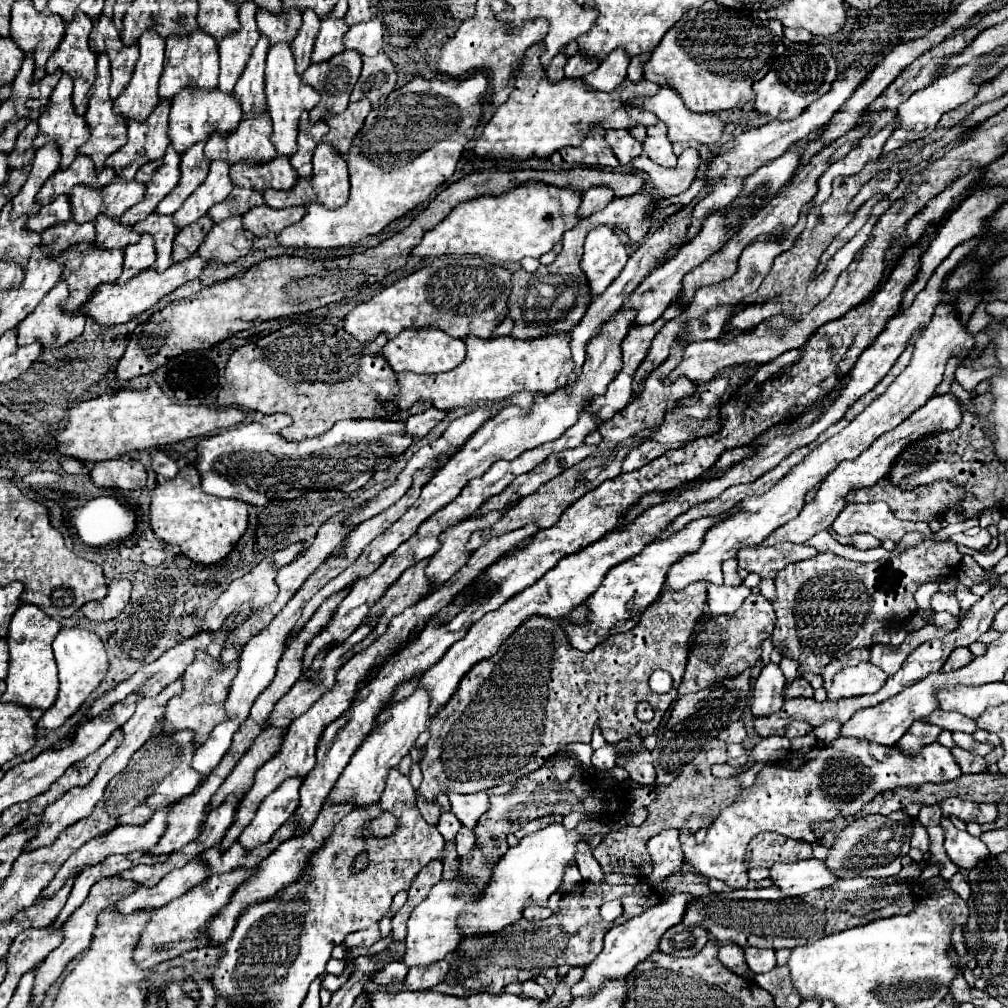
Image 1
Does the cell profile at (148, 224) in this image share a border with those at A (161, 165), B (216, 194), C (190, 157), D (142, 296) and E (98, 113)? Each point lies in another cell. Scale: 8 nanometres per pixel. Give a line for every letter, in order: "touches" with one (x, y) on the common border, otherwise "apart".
A: touches (143, 218)
B: touches (174, 222)
C: touches (162, 214)
D: touches (164, 270)
E: apart

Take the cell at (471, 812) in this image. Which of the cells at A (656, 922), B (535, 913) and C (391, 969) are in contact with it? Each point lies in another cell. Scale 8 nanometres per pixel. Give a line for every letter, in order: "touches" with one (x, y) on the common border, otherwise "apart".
A: apart
B: apart
C: apart

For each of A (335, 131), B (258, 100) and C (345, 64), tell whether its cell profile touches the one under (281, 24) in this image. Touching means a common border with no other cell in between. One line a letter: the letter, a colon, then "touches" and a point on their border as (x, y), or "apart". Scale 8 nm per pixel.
A: apart
B: touches (266, 37)
C: apart

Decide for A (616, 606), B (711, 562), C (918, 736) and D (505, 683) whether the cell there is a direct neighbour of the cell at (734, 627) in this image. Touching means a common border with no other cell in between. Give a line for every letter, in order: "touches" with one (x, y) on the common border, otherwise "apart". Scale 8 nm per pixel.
A: apart
B: apart
C: apart
D: touches (688, 652)

